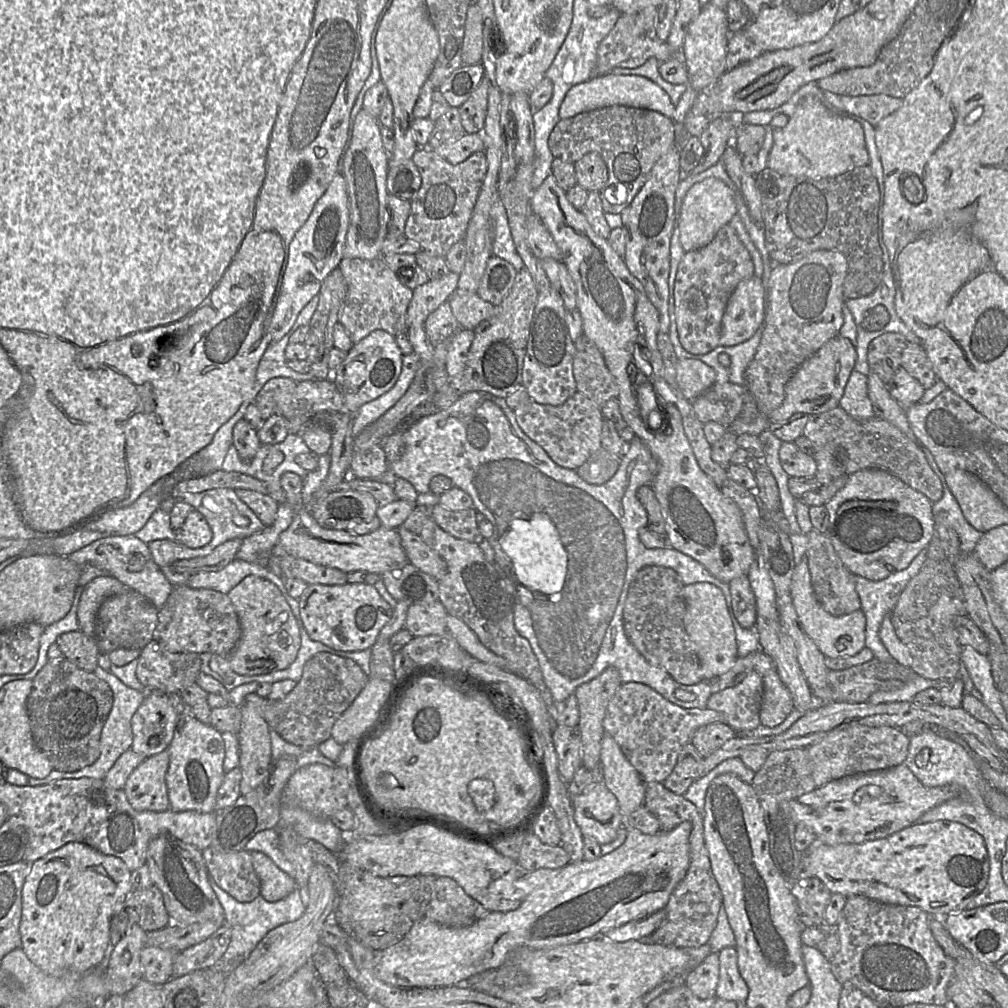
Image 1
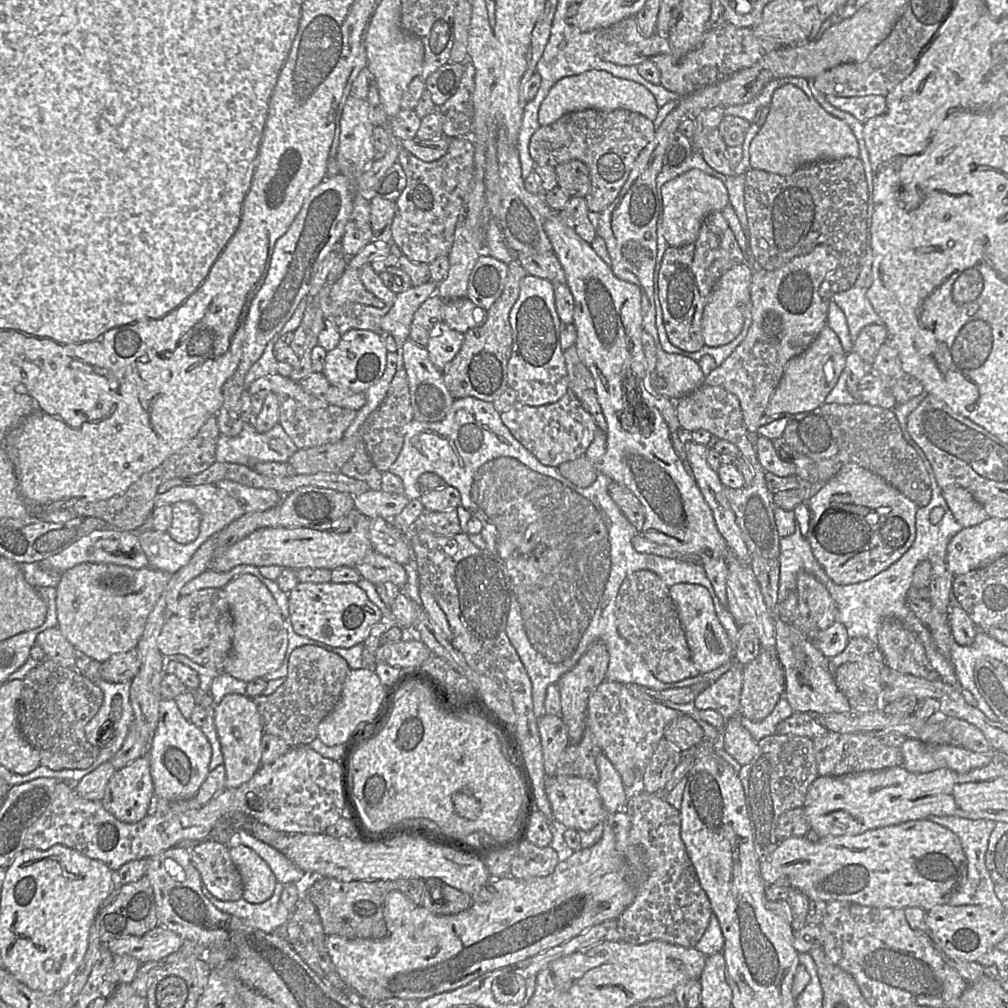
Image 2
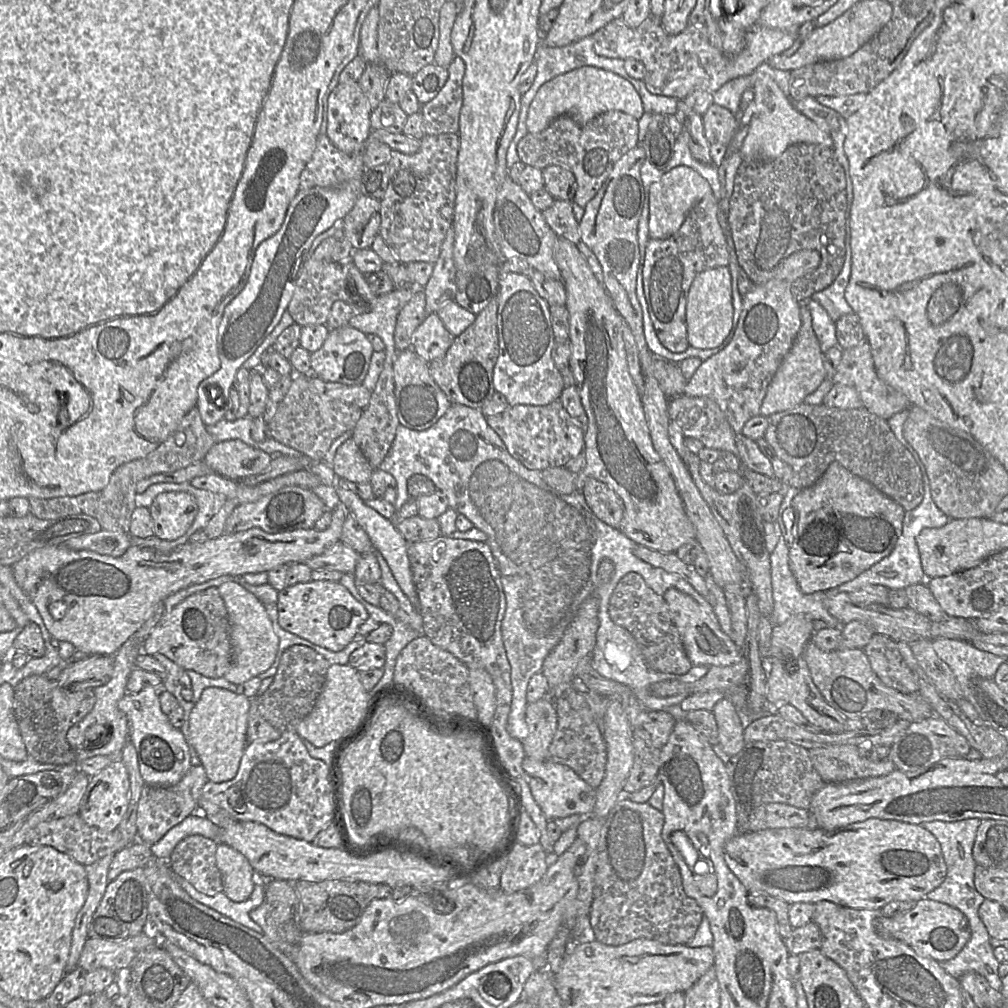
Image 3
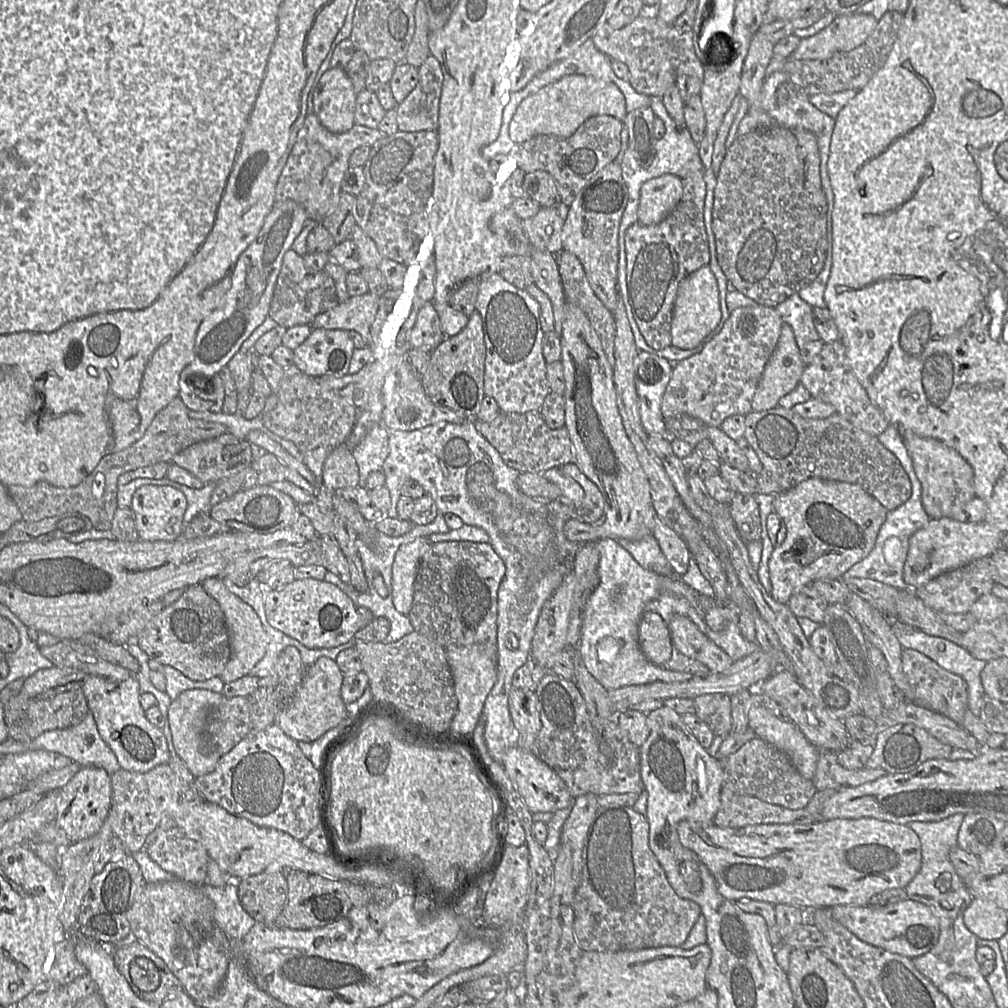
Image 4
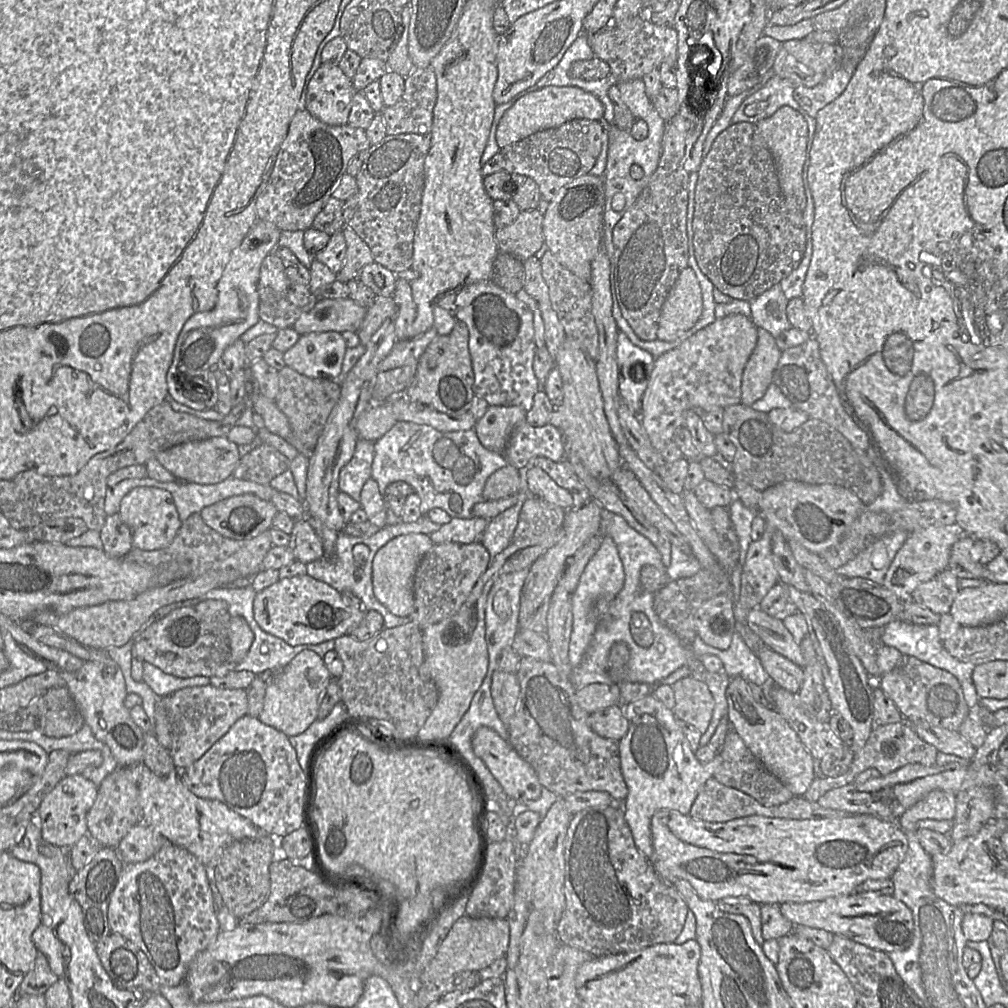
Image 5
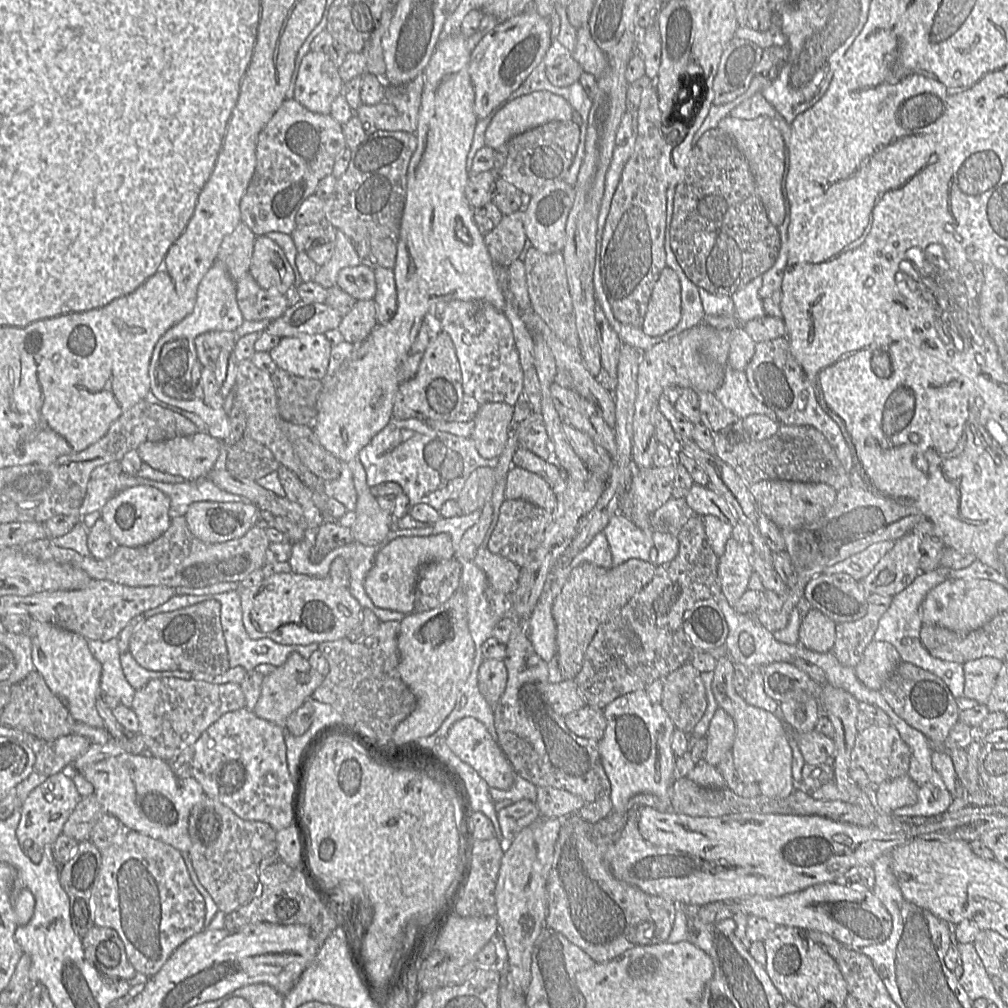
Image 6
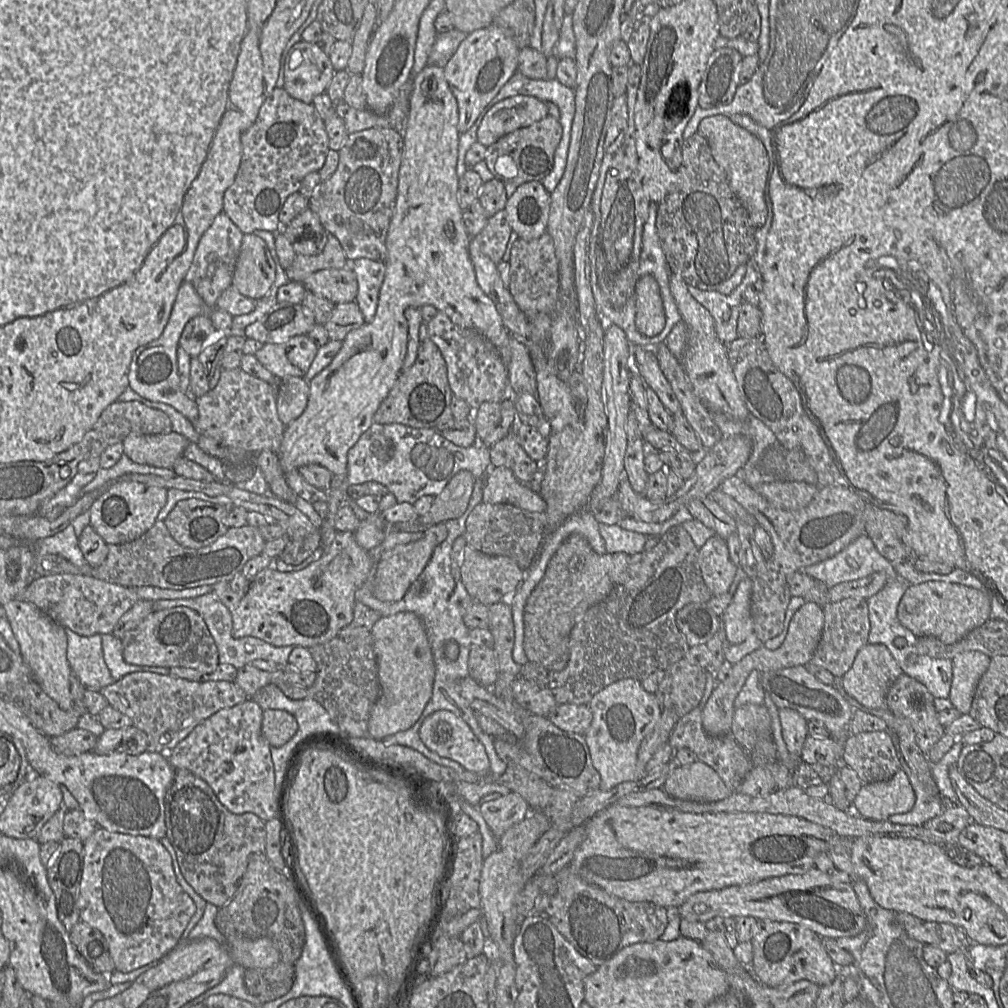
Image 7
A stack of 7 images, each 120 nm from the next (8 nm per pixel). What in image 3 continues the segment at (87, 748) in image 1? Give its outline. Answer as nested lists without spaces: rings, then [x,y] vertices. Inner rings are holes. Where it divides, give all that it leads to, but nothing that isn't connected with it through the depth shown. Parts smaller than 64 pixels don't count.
[[[32,675],[14,687],[14,713],[28,757],[44,764],[77,765],[78,756],[67,741],[68,730],[81,721],[96,701],[94,689],[70,691],[47,675]]]

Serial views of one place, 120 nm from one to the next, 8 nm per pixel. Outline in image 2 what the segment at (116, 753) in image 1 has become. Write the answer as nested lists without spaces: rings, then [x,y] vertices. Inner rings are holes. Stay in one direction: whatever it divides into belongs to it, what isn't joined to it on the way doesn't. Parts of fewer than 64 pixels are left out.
[[[83,661],[77,667],[77,669],[82,674],[93,681],[103,692],[103,703],[95,716],[90,720],[91,724],[86,728],[88,741],[93,747],[97,747],[98,754],[94,759],[94,763],[90,767],[84,769],[84,776],[98,768],[101,764],[109,762],[111,758],[120,750],[134,720],[133,709],[130,702],[130,681],[119,683],[110,683],[105,681],[100,677],[99,665],[100,663],[97,663],[95,661]],[[94,728],[96,728],[98,731],[101,731],[102,728],[102,730],[104,729],[104,733],[105,729],[107,729],[105,736],[103,736],[103,739],[100,737],[99,732],[97,745],[93,740]]]

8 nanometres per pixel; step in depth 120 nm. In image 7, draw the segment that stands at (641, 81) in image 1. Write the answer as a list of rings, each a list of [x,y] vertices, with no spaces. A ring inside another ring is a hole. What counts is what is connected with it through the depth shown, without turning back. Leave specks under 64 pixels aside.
[[[534,96],[506,98],[495,104],[483,117],[477,130],[477,142],[488,147],[505,135],[547,116],[547,104]]]

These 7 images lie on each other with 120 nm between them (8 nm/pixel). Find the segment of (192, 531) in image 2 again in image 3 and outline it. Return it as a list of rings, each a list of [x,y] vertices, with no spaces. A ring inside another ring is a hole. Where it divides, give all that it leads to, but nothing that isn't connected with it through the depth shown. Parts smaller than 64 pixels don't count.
[[[163,492],[149,507],[154,536],[173,541],[184,536],[198,512],[195,498],[186,492]]]

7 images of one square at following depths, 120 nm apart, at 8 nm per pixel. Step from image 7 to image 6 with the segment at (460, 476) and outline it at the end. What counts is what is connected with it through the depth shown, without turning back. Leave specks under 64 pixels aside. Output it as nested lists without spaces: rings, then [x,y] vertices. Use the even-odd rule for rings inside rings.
[[[478,468],[470,474],[458,497],[449,501],[455,501],[461,512],[468,515],[472,511],[481,509],[492,497],[495,485],[494,468]]]

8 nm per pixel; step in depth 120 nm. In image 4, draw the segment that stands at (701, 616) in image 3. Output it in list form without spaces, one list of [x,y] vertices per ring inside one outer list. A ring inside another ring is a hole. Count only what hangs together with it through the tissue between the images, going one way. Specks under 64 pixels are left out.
[[[674,615],[668,626],[674,648],[683,655],[702,662],[712,672],[722,672],[732,664],[731,657],[690,618]]]

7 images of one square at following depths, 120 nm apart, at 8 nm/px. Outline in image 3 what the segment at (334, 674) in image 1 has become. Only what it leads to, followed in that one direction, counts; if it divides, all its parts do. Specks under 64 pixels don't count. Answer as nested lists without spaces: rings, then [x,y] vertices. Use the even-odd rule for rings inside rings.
[[[293,645],[287,648],[281,656],[271,686],[265,693],[257,696],[262,717],[280,731],[294,730],[295,725],[313,710],[330,666],[329,661],[309,647]]]

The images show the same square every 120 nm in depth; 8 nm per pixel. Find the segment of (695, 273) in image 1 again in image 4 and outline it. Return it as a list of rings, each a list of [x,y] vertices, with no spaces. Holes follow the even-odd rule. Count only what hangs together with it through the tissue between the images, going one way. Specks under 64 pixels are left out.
[[[698,171],[681,178],[683,195],[675,209],[660,223],[645,226],[639,222],[624,233],[624,250],[619,252],[618,294],[632,315],[646,343],[655,349],[672,346],[671,323],[680,282],[711,259],[704,221],[706,183]]]

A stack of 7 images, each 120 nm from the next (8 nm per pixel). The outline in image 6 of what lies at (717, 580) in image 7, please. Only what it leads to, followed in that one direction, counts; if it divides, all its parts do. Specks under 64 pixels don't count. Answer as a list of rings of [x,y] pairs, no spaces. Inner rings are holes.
[[[730,538],[724,553],[719,558],[718,577],[722,593],[735,609],[735,605],[748,590],[754,573],[750,562],[750,548]]]

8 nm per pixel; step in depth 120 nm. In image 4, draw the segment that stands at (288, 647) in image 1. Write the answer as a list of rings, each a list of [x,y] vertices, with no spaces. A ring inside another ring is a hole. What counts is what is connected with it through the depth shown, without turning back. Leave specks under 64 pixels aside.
[[[219,577],[206,579],[201,585],[219,602],[225,613],[230,632],[231,657],[220,675],[222,681],[228,683],[250,675],[250,671],[264,657],[269,643],[269,636],[264,630],[260,618],[250,605],[230,592],[224,581]]]

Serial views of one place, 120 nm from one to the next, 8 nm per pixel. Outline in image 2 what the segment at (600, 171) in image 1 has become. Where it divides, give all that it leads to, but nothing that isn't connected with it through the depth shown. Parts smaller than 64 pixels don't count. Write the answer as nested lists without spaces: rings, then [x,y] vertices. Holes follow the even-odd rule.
[[[579,160],[568,161],[555,167],[557,187],[570,198],[585,197],[591,188],[589,169]]]

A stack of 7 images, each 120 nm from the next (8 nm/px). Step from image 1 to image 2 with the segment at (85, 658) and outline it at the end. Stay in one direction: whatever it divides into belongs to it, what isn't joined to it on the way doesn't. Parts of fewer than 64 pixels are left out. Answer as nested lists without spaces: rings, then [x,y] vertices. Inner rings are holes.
[[[57,627],[48,628],[39,633],[35,645],[43,650],[46,659],[62,666],[75,667],[79,662],[80,658],[76,649]]]

